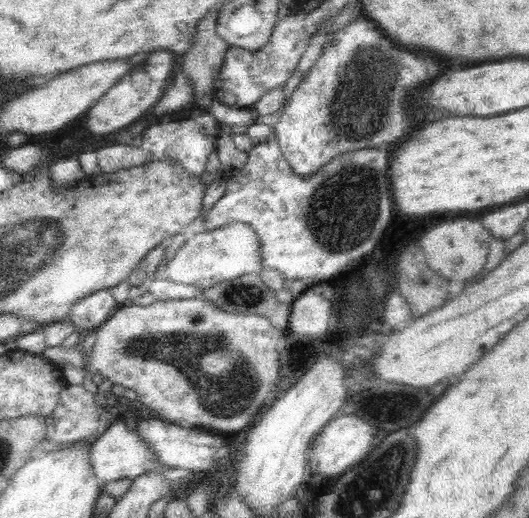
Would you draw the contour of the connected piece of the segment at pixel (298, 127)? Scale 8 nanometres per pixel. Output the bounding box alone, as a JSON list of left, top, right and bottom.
[273,18,441,177]

